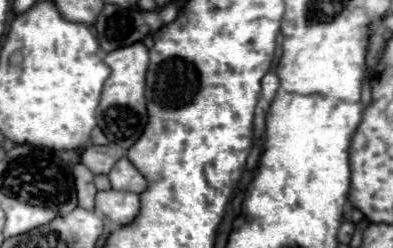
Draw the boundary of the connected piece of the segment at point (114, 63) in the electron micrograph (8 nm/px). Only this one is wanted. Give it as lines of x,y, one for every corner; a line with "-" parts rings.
143,42
117,48
105,54
103,62
111,68
109,78
105,80
101,102
97,108
97,124
105,136
119,144
121,148
131,148
137,138
143,134
147,124
147,102
145,102
145,74
149,66
149,50

